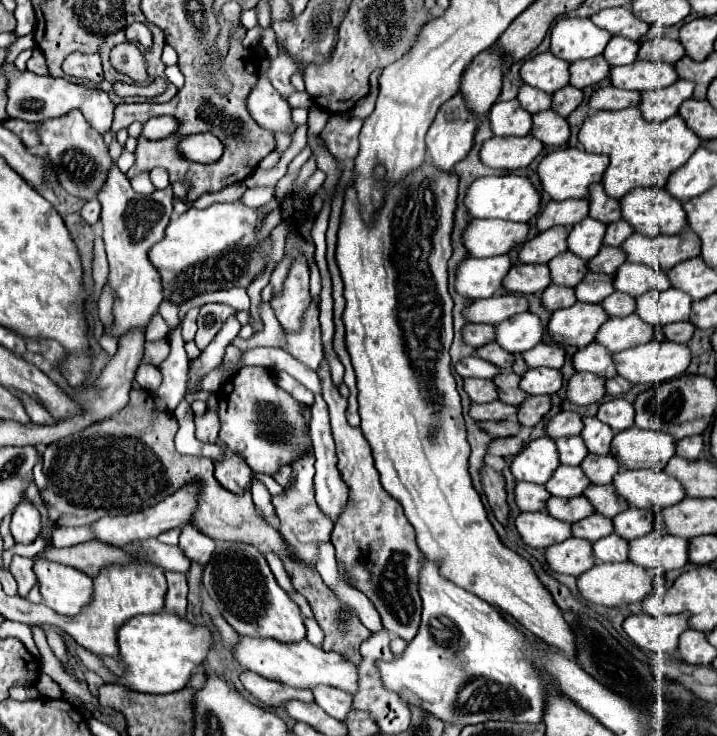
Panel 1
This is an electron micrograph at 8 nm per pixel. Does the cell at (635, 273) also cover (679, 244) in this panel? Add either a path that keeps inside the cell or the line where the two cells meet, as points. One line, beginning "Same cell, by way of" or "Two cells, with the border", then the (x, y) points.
Two cells, with the border (626, 261), (647, 264), (647, 266), (652, 266), (654, 269), (659, 269), (660, 271), (667, 273)

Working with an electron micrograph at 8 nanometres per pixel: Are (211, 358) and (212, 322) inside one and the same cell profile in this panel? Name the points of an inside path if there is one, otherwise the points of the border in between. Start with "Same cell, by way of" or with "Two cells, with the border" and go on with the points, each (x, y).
Two cells, with the border (202, 351), (208, 348), (208, 345), (212, 343), (215, 336), (221, 331), (221, 328), (224, 328), (225, 322), (230, 318), (230, 315), (236, 313)

